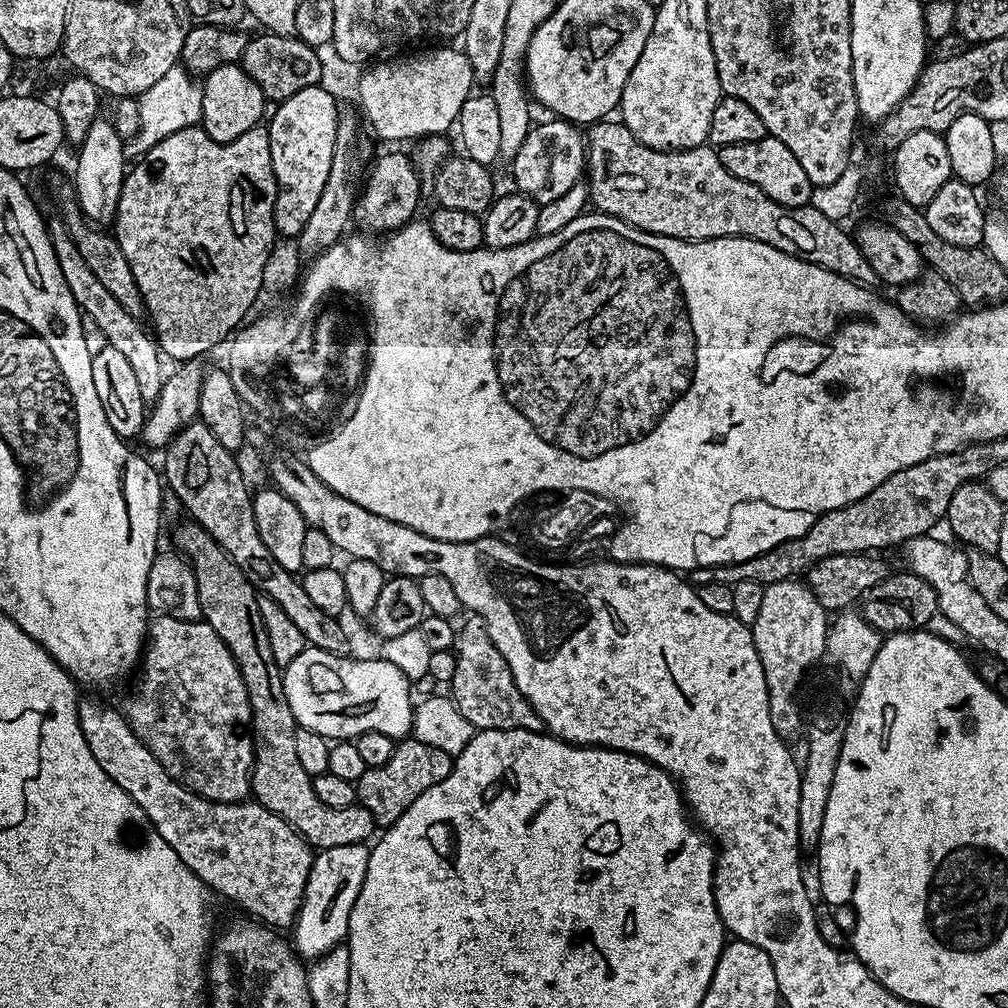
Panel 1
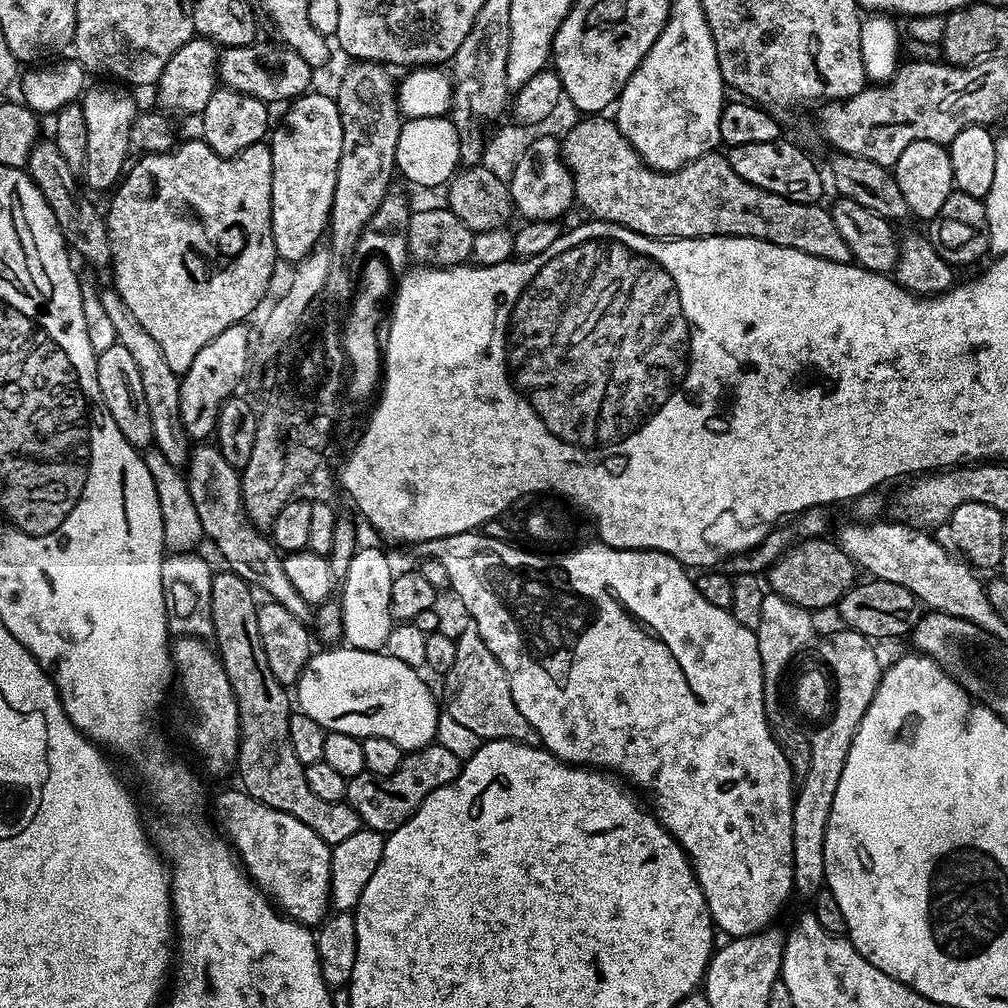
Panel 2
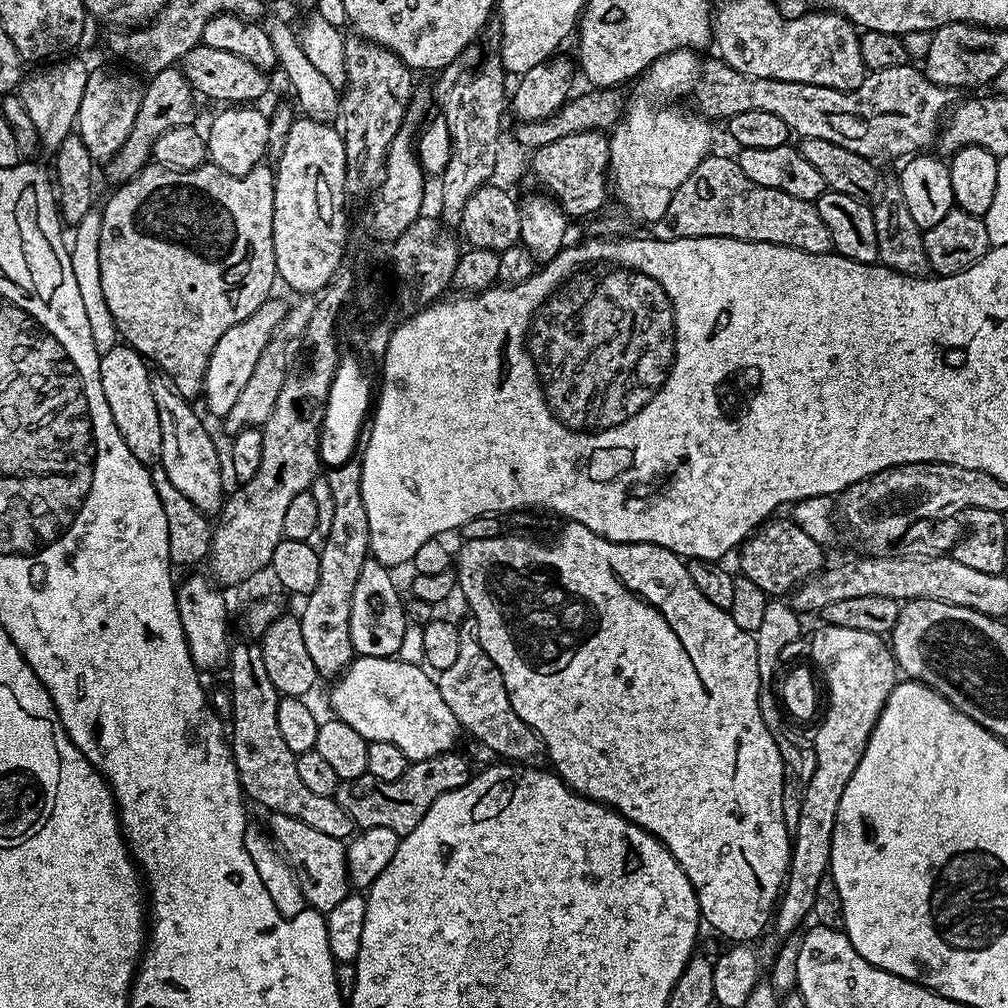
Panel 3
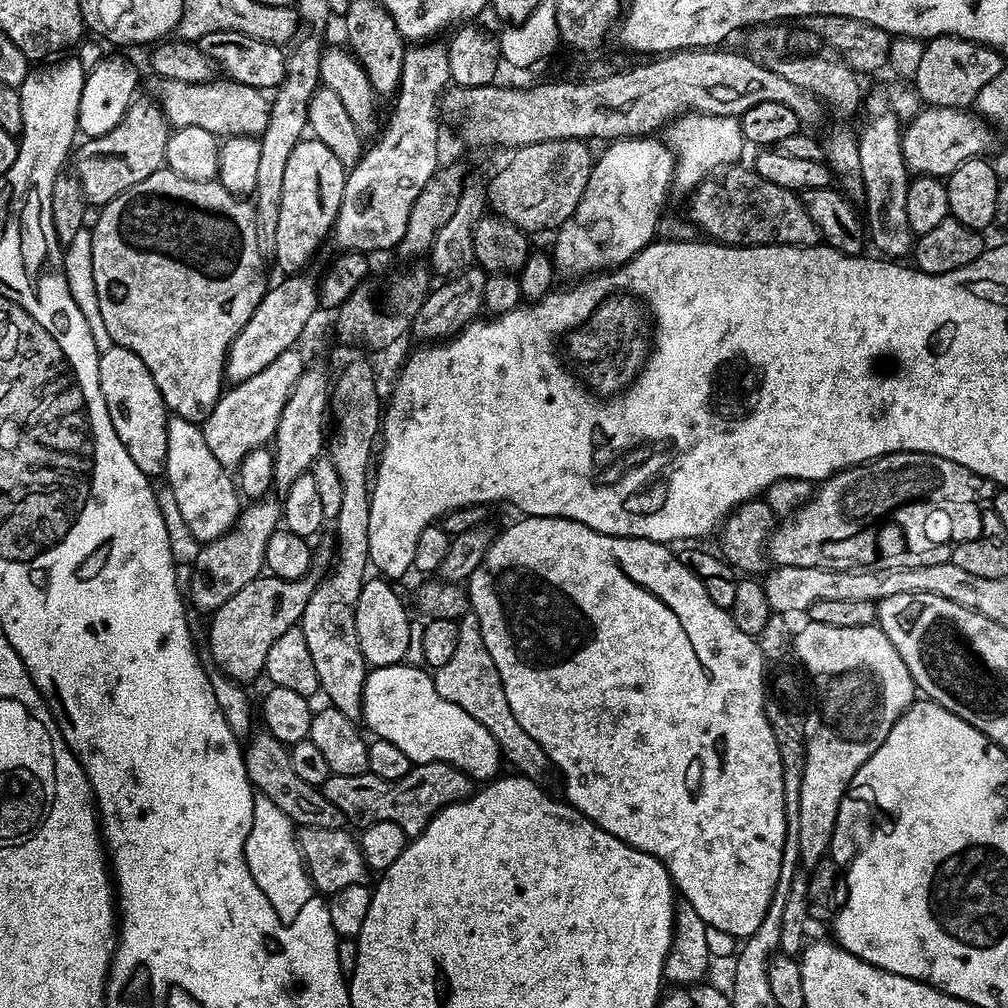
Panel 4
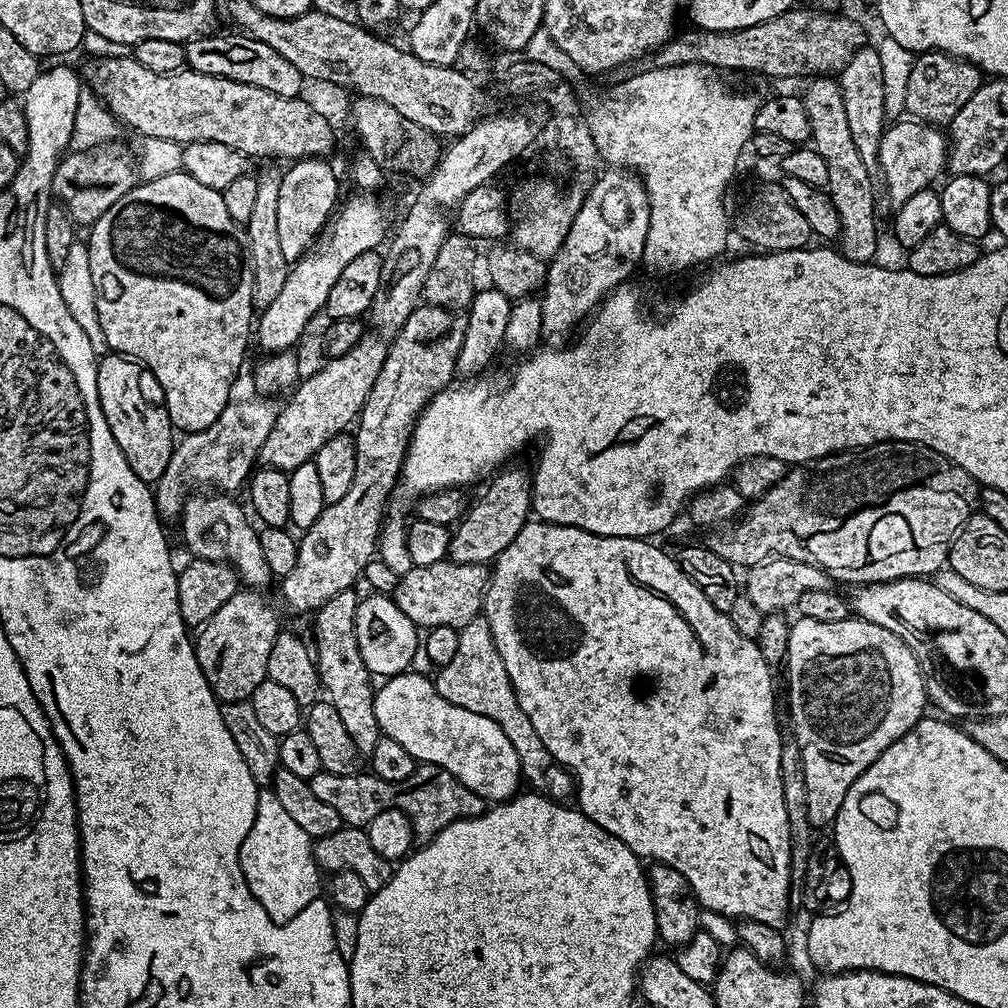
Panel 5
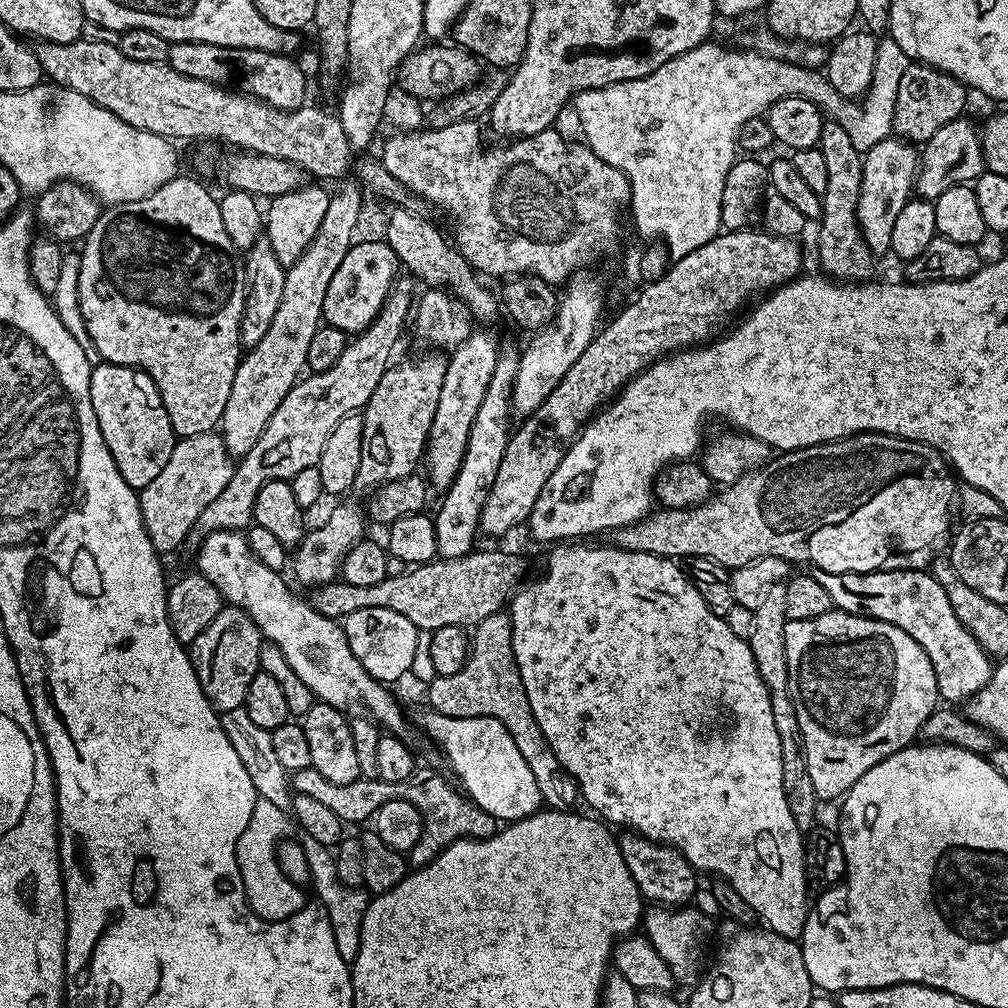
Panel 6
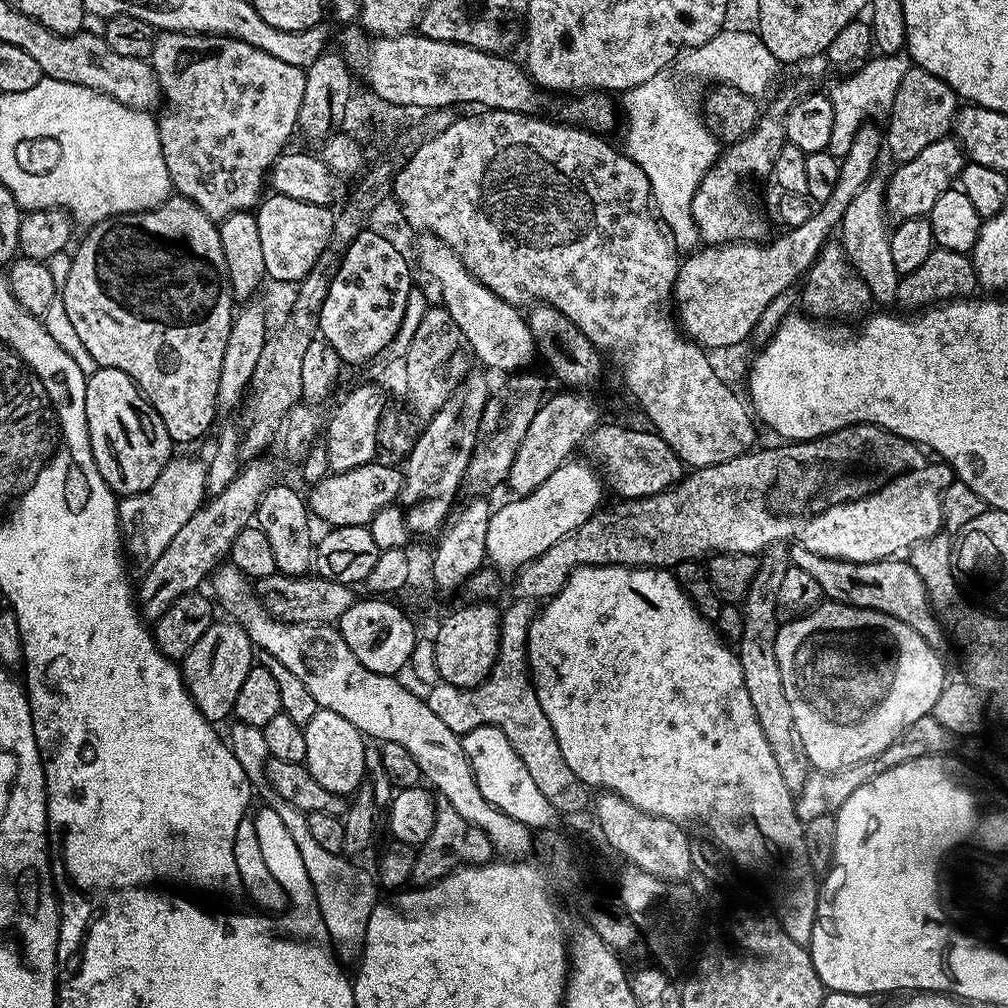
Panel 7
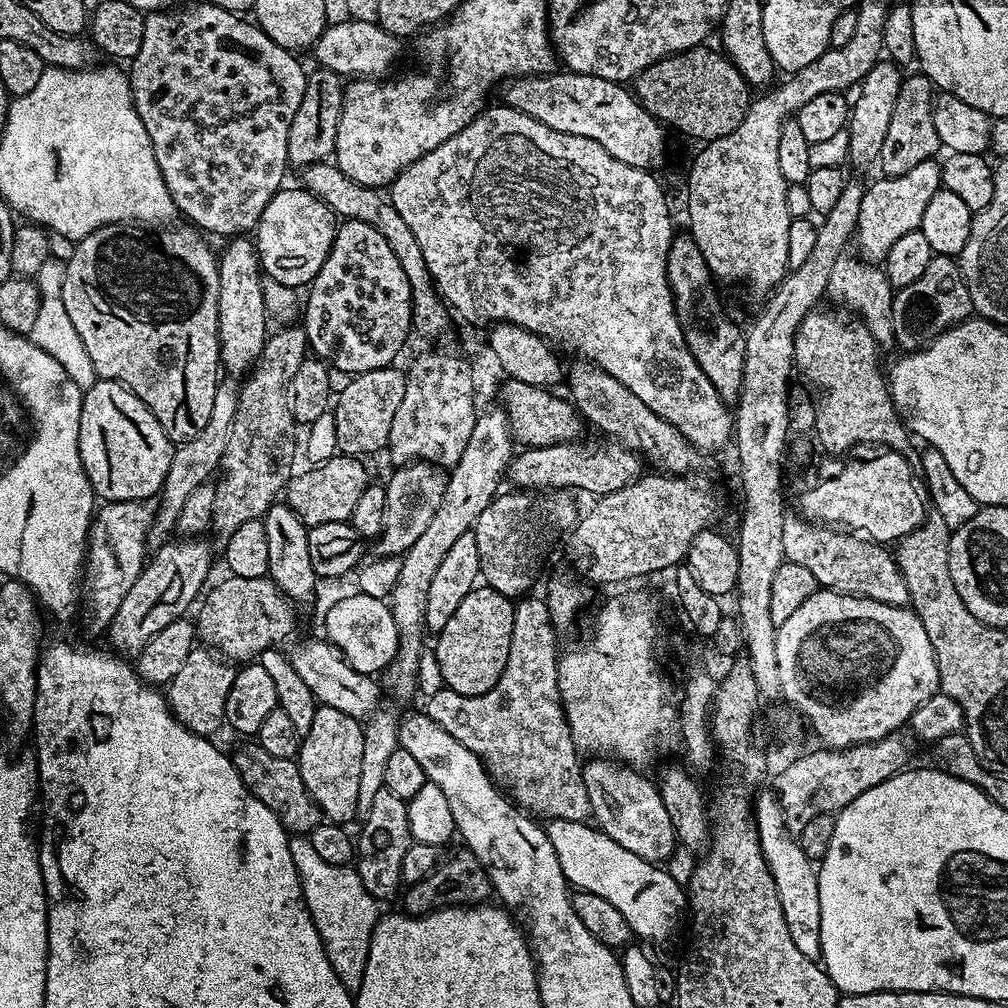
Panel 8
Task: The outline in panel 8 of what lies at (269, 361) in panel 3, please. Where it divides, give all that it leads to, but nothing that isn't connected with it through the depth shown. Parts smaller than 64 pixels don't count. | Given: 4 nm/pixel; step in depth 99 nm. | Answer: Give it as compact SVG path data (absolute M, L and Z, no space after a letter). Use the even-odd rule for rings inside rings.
M155 499L151 500L110 500L101 503L95 509L92 525L88 528L88 543L86 559L82 573L82 584L86 589L86 604L88 600L88 628L92 632L107 633L108 623L118 614L118 606L126 599L130 586L138 582L138 574L142 574L144 565L150 556L148 534L152 531L152 523L156 521Z

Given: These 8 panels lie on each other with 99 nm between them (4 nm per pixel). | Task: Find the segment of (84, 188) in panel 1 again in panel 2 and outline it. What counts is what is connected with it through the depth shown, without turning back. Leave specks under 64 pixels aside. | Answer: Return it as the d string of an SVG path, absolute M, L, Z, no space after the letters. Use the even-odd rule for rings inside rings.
M114 82L98 83L83 93L80 102L86 119L86 158L82 178L87 187L89 185L94 190L109 191L119 183L127 165L126 158L131 147L129 130L138 107L127 87Z

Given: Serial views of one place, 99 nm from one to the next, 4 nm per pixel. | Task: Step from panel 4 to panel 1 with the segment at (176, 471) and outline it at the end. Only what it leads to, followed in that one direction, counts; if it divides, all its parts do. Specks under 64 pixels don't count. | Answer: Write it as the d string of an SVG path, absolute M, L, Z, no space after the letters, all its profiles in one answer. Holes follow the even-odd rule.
M59 218L49 219L47 225L48 236L52 239L58 267L62 270L62 278L66 278L66 286L70 286L70 294L74 294L81 313L94 318L94 323L100 327L102 334L106 334L108 346L120 351L129 360L130 367L134 370L134 379L138 382L138 391L142 393L145 405L155 404L164 385L166 367L164 368L165 361L162 359L162 353L155 339L150 335L149 329L145 325L144 329L137 317L126 314L126 310L122 310L122 305L118 303L118 298L113 298L110 290L106 290L106 286L102 286L102 282L94 278L94 273L91 272L90 266L86 266L82 254L78 254L78 246L74 246L61 220Z

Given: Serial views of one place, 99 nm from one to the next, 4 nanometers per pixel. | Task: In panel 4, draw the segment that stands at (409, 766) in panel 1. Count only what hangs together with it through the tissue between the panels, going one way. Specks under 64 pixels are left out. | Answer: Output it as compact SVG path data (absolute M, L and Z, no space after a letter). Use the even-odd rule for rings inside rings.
M436 761L415 765L406 778L397 780L378 778L369 771L357 776L330 775L322 785L322 791L334 806L338 806L338 810L342 810L349 825L367 826L385 820L397 823L405 837L411 838L422 834L422 830L426 830L430 821L446 806L469 800L474 791L474 781L461 768Z

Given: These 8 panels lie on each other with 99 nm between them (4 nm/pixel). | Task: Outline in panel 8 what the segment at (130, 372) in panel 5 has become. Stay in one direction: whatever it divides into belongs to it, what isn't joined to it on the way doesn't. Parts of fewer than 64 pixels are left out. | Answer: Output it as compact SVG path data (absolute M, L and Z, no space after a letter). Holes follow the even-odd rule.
M97 379L94 386L90 386L83 393L84 401L82 402L82 410L80 411L80 425L78 426L78 450L82 458L82 466L86 478L90 482L93 492L101 501L107 502L110 500L151 500L164 487L164 479L170 470L170 462L172 461L172 453L174 451L173 441L169 440L168 436L162 430L162 426L158 422L158 418L154 418L154 414L148 409L143 402L138 399L128 388L116 380Z

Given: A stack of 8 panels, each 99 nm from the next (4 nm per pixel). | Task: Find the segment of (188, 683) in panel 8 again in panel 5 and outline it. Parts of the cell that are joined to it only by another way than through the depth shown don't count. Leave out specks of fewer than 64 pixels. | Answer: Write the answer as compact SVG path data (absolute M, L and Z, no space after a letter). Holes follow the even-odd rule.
M237 590L234 598L224 603L222 610L202 625L197 631L200 633L195 633L198 666L202 666L206 682L210 682L210 690L224 704L251 701L254 690L268 679L270 649L282 624L275 606L264 595L260 590Z

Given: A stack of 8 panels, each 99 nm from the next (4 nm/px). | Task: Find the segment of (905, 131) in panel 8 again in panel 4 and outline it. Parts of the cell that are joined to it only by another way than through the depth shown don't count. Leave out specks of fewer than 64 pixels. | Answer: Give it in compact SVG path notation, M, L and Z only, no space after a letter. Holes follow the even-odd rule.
M935 36L925 43L914 77L914 87L929 108L968 108L975 105L978 90L1006 67L1006 60L995 48L957 36Z

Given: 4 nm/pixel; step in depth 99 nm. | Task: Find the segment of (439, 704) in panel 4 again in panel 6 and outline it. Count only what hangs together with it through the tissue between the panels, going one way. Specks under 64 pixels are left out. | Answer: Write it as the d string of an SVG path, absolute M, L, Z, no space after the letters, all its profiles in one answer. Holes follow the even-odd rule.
M371 608L370 610L354 610L354 614L343 617L342 627L350 650L354 650L354 658L362 662L362 666L375 680L389 682L400 680L412 671L414 650L418 646L421 633L403 614L394 610ZM428 708L419 716L418 722L444 752L452 767L451 775L468 799L482 806L482 810L486 810L486 814L490 814L497 822L521 820L541 811L544 795L538 790L534 770L530 770L510 730L506 730L498 718L450 718Z

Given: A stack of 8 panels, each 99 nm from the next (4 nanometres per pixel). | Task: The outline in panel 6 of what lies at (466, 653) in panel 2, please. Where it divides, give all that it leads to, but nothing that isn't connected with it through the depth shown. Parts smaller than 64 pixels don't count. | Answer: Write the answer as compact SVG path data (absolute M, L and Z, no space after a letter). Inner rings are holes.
M507 611L490 614L490 618L482 618L482 622L475 624L470 632L470 655L465 664L456 674L436 675L426 685L426 692L427 707L450 718L498 718L498 722L510 730L530 770L534 770L538 790L544 795L544 804L552 810L572 810L577 807L576 800L578 804L581 799L580 789L562 762L558 762L550 742L546 742L546 734L542 734L538 726L538 718L534 718L534 710L530 710L530 702L526 698L514 658L512 619Z

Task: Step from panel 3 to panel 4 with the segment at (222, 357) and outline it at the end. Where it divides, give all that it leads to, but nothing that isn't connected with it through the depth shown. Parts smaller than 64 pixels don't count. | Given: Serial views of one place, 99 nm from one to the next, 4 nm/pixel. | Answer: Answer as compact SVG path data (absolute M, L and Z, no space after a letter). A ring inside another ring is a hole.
M288 274L283 277L281 284L276 284L265 291L263 298L258 302L254 314L250 314L250 322L242 326L242 330L234 338L228 348L228 357L224 363L225 377L232 384L246 382L246 378L254 378L258 370L266 370L278 354L293 347L302 334L302 326L309 321L318 307L318 284L311 280L308 274Z

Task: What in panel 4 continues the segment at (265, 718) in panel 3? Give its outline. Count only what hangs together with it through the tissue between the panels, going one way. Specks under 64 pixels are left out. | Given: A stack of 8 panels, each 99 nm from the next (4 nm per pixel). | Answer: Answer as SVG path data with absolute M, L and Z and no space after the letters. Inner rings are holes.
M260 730L260 733L254 736L247 741L249 744L243 745L244 765L253 789L259 795L270 798L270 802L274 802L274 806L278 806L278 810L282 810L282 814L286 814L286 818L290 818L293 824L300 828L344 828L346 821L342 810L338 810L338 806L334 806L334 802L330 802L330 798L326 798L317 785L302 782L302 778L294 774L286 745L278 742L278 738L274 738L267 730Z

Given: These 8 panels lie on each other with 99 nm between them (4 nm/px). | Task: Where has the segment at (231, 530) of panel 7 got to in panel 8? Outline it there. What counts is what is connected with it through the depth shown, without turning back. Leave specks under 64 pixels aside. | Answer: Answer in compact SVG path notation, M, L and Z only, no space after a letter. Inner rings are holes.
M176 538L159 545L145 563L142 574L138 574L138 582L130 586L122 606L118 606L118 614L114 614L114 618L108 623L106 639L113 644L109 645L125 657L139 656L150 638L158 634L158 630L181 619L187 613L184 611L192 603L192 607L197 603L198 597L209 583L208 571L212 568L212 556L214 549L204 538Z

